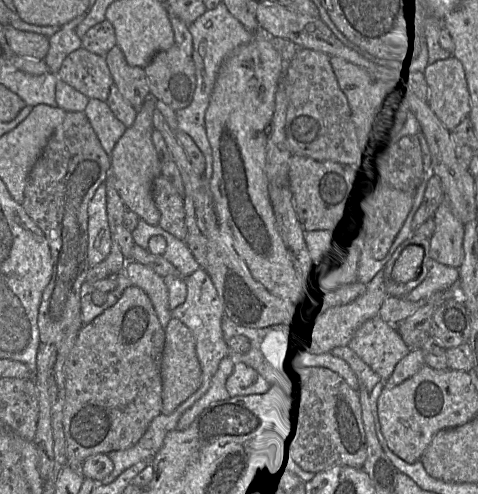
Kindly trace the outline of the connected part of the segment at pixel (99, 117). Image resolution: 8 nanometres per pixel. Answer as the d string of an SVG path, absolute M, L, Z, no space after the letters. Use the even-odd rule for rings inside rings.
M89 99L84 113L103 149L111 159L112 151L127 127L115 117L105 101Z

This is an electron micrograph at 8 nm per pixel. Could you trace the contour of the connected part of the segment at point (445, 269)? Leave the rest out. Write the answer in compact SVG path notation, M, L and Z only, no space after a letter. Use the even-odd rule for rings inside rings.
M425 252L421 273L427 273L424 280L405 296L410 301L416 302L439 291L454 288L459 281L459 269L440 264Z

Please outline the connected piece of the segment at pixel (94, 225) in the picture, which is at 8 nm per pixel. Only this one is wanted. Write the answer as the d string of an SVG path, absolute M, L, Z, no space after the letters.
M102 183L88 206L88 263L92 267L103 262L112 250L113 240L107 217L106 187Z

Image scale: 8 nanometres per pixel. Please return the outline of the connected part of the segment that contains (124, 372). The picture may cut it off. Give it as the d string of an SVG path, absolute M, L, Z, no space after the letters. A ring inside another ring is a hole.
M129 285L118 301L79 331L65 364L66 400L63 409L63 431L67 466L79 469L89 457L126 450L143 436L150 423L162 414L162 355L165 329L154 306L141 288Z

